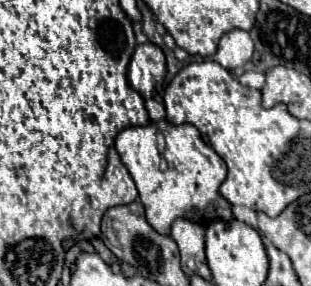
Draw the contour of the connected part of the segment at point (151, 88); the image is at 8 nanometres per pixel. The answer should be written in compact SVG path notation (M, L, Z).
M142 43L136 47L132 61L128 65L128 83L144 99L152 97L162 89L166 77L166 57L162 49L154 43Z

